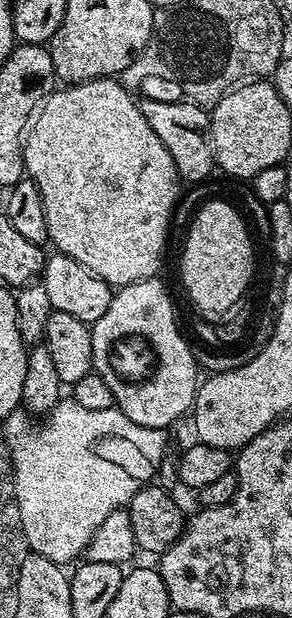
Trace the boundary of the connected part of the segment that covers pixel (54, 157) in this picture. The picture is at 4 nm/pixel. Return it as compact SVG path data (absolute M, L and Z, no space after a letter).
M103 78L59 87L42 101L38 111L34 113L22 141L26 176L33 180L40 190L49 243L51 245L54 243L58 247L55 249L61 255L80 262L80 266L84 266L89 272L96 274L103 282L111 286L149 280L159 275L158 267L161 266L162 255L166 252L166 239L170 236L170 219L173 218L174 207L178 204L178 184L180 185L180 177L176 170L176 162L172 162L172 154L168 154L164 142L160 142L160 138L156 138L152 126L148 126L148 118L144 118L139 101L137 99L134 101L130 97L131 89L125 83L117 84L118 82L114 78Z

